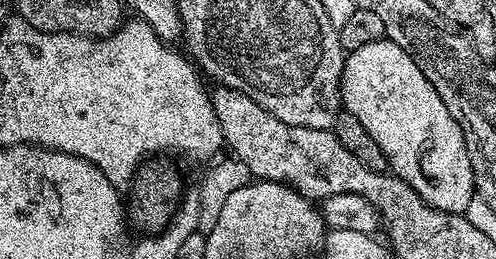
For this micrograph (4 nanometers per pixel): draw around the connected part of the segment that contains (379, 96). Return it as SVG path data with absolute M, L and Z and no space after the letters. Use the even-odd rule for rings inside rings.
M383 39L346 53L342 63L342 108L364 123L364 131L368 131L368 135L376 139L376 147L384 151L389 172L404 179L404 183L408 183L408 187L412 187L420 199L427 201L433 209L465 214L476 190L462 129L456 119L448 115L448 107L444 107L444 99L436 95L436 87L424 79L424 71L416 67L414 60L403 49Z

